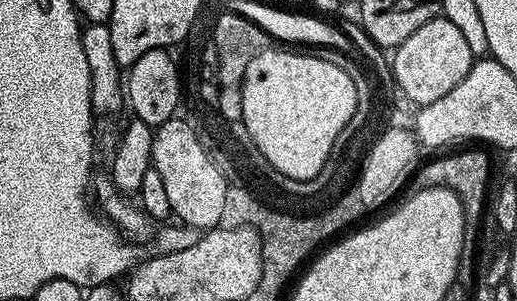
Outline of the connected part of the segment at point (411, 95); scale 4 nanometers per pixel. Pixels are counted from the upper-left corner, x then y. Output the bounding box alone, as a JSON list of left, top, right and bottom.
[392,17,475,105]

